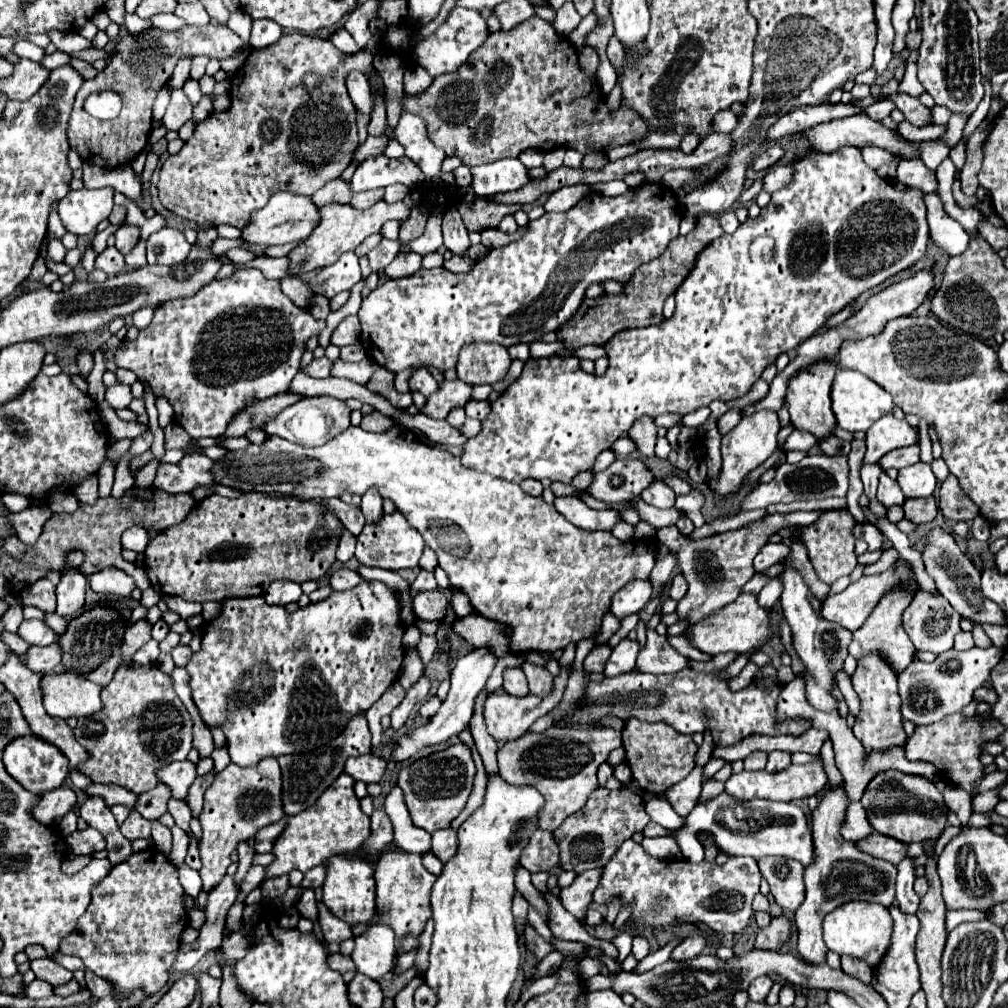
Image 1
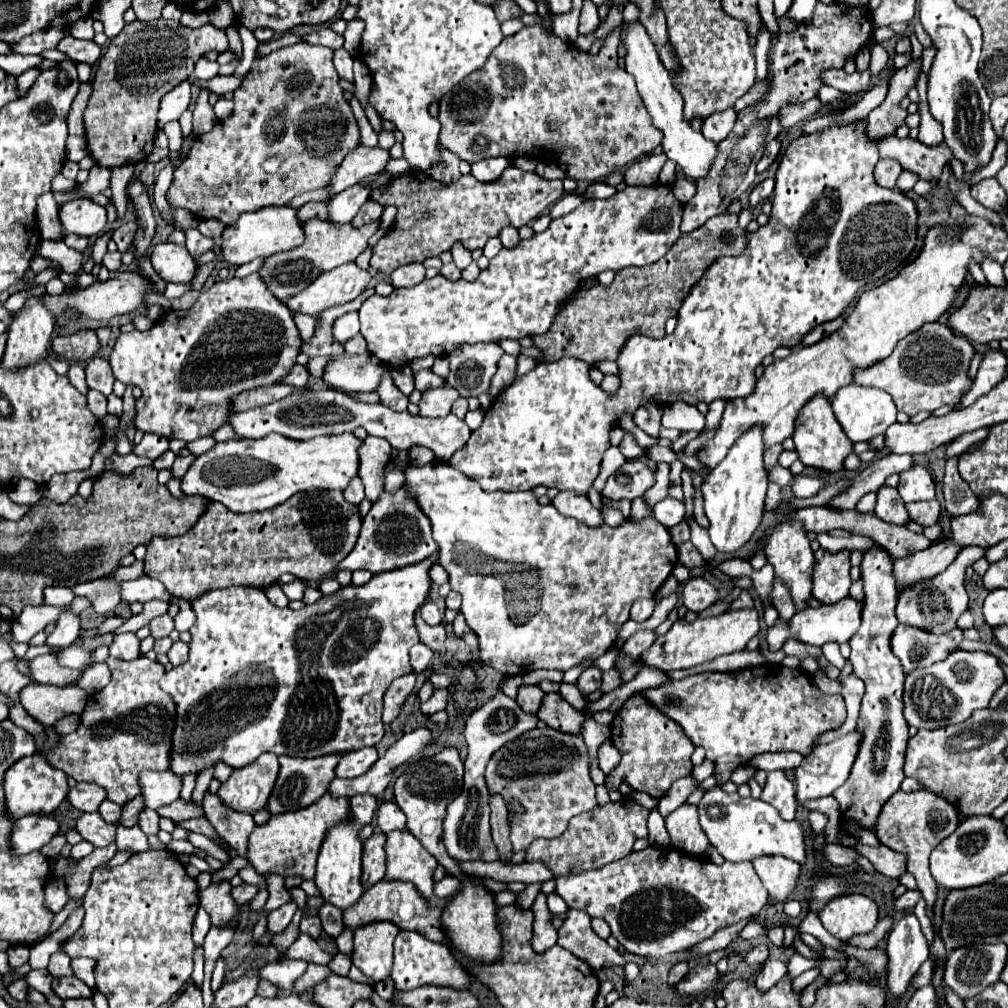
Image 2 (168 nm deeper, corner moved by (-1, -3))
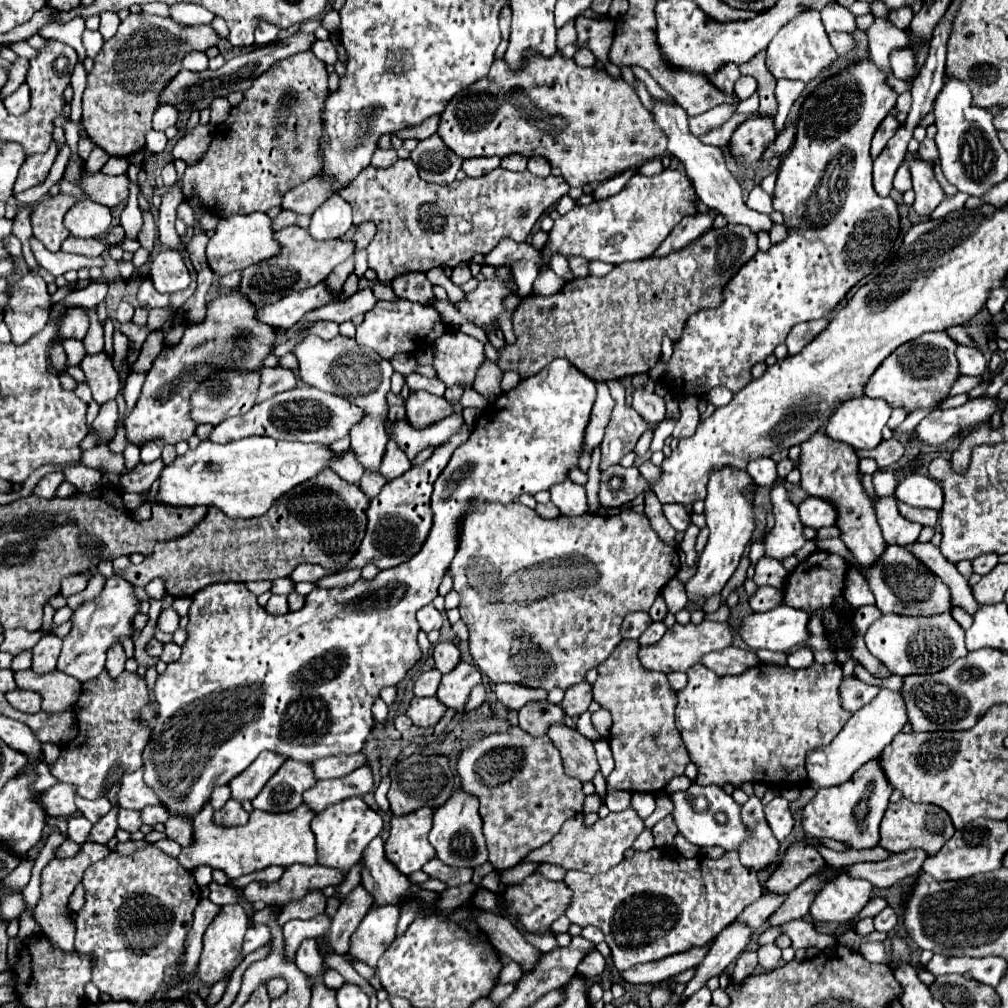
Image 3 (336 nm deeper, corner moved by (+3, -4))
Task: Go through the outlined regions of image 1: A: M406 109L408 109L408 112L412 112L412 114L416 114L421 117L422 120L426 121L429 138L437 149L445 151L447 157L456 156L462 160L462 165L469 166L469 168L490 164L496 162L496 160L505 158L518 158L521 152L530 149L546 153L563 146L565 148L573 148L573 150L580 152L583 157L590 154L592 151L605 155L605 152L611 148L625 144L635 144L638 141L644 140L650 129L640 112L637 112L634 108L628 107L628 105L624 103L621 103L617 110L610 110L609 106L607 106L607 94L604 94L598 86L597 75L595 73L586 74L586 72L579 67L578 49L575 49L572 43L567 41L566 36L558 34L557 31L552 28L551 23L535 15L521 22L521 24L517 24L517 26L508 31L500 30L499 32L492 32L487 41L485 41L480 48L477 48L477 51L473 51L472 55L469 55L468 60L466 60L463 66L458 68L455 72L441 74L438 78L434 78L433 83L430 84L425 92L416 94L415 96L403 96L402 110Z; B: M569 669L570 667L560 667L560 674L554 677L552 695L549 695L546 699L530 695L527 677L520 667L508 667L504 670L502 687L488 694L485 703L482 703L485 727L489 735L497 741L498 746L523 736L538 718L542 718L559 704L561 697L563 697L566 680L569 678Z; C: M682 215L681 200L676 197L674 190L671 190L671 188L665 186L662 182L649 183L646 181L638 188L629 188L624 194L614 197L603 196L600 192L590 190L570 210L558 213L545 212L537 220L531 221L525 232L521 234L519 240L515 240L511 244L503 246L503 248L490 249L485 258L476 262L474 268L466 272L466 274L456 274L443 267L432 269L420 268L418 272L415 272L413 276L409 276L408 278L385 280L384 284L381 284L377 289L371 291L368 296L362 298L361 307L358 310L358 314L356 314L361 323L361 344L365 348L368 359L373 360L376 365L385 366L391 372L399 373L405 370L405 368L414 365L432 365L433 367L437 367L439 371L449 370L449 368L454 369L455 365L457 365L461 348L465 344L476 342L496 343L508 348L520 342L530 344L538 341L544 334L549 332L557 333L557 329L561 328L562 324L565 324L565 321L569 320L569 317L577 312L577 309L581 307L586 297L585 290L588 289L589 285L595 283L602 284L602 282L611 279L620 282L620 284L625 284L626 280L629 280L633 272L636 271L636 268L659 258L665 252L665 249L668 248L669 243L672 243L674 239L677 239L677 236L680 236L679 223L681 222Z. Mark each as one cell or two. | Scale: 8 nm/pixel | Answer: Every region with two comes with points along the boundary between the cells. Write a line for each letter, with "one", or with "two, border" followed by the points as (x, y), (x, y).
A: one
B: two, border (501, 687), (518, 697), (529, 695)
C: one

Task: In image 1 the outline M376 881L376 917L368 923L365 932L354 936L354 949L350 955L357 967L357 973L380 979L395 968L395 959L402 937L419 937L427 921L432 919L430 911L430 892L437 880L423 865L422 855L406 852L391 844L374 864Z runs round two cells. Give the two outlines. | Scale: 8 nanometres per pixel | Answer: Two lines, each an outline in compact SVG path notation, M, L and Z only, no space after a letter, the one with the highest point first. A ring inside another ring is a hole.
M391 844L383 850L383 854L374 864L374 879L376 881L376 920L389 924L393 928L396 945L401 945L402 937L412 935L419 937L427 921L432 919L430 911L430 892L437 880L423 865L422 855L406 852Z
M374 918L365 932L354 936L354 949L350 956L357 973L376 980L394 970L397 953L393 928Z

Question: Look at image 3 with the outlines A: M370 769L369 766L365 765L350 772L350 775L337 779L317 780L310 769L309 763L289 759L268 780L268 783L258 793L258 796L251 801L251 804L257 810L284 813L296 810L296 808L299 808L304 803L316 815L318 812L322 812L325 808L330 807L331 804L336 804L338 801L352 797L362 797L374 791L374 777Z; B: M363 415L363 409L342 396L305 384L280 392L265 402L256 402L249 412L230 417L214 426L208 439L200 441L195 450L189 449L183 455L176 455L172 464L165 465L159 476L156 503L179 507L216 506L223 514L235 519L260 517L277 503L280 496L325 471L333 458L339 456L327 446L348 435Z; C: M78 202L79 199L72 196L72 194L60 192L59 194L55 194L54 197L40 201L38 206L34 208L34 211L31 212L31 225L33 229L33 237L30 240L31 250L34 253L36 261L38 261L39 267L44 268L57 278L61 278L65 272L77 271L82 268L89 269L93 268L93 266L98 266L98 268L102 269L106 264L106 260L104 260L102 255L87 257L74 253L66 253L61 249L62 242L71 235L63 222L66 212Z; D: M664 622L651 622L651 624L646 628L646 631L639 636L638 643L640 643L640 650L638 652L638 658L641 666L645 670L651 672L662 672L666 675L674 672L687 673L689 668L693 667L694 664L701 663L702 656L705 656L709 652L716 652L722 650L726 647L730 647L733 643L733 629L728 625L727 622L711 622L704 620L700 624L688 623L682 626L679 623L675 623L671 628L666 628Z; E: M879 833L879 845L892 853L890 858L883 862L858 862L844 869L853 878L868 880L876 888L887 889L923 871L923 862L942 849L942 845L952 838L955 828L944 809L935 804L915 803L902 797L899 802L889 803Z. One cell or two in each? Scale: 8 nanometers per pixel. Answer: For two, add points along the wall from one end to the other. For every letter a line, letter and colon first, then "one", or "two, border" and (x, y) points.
A: two, border (317, 780), (301, 794), (303, 802)
B: two, border (207, 440), (222, 443), (260, 435), (283, 440), (303, 439), (326, 446)
C: two, border (32, 237), (36, 237), (51, 251), (61, 249)
D: two, border (668, 628), (657, 642), (641, 646)
E: two, border (892, 854), (917, 847), (924, 850), (929, 856)

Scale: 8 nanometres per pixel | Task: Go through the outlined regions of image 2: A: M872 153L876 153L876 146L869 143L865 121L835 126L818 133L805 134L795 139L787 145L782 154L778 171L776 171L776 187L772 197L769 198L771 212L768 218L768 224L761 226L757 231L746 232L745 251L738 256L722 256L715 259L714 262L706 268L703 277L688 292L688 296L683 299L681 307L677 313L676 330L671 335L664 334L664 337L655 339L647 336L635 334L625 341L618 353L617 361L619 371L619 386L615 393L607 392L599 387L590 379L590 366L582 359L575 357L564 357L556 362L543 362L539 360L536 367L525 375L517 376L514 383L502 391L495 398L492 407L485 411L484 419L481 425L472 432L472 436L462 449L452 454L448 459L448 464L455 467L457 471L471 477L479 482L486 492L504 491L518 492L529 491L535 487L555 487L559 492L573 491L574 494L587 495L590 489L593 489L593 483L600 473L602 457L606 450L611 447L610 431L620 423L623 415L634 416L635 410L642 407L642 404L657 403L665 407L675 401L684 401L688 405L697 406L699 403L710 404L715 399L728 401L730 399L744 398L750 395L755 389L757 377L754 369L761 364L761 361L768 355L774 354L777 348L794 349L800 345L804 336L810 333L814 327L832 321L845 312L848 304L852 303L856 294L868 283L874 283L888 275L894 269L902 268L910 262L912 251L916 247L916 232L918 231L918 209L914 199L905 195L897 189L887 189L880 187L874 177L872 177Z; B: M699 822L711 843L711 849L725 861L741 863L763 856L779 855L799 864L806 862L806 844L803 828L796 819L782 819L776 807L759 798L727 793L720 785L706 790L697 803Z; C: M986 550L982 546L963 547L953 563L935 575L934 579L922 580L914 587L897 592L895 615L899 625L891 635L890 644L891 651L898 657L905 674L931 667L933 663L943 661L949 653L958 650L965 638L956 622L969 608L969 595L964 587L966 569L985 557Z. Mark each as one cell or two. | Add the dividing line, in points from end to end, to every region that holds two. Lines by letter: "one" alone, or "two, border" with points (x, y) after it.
A: one
B: one
C: two, border (899, 624), (910, 624), (934, 634), (943, 634), (956, 628)

